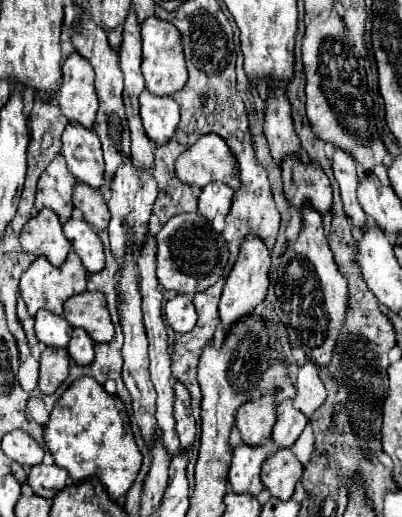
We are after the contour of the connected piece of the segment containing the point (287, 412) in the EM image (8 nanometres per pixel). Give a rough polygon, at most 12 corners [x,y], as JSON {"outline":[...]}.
{"outline":[[291,399],[277,405],[271,437],[291,447],[305,429],[307,417]]}

